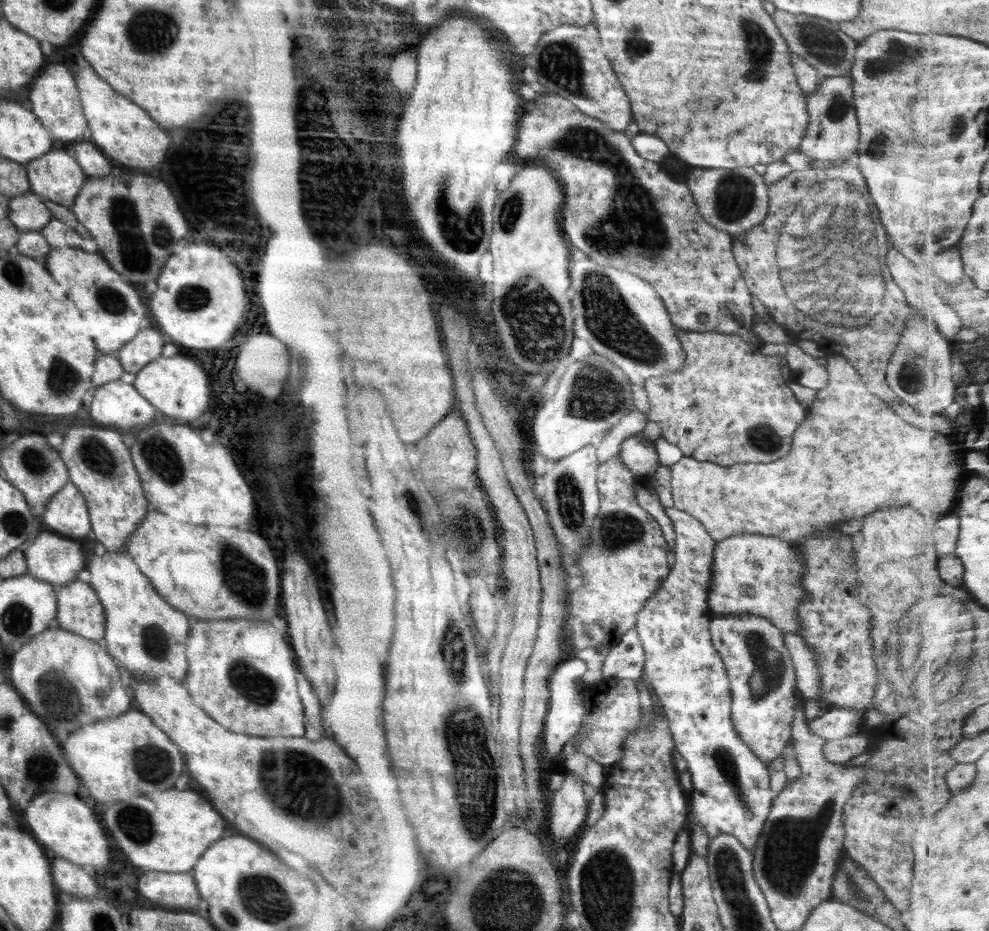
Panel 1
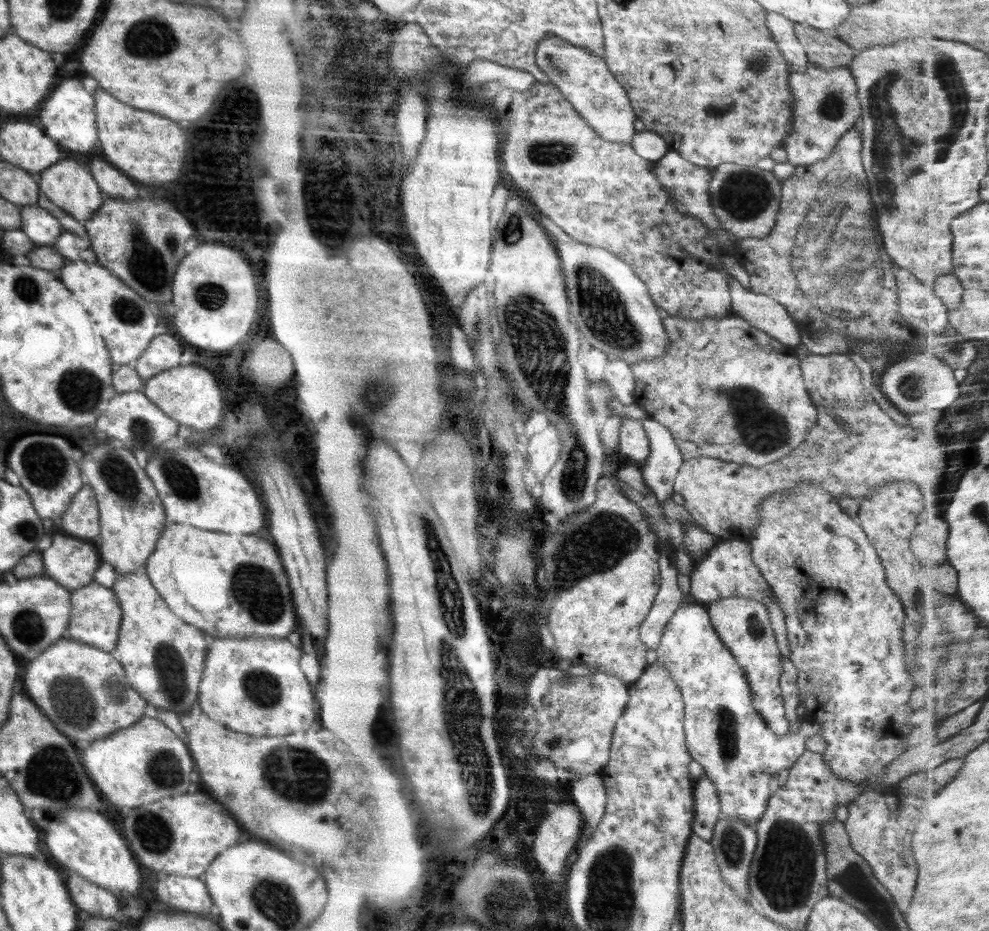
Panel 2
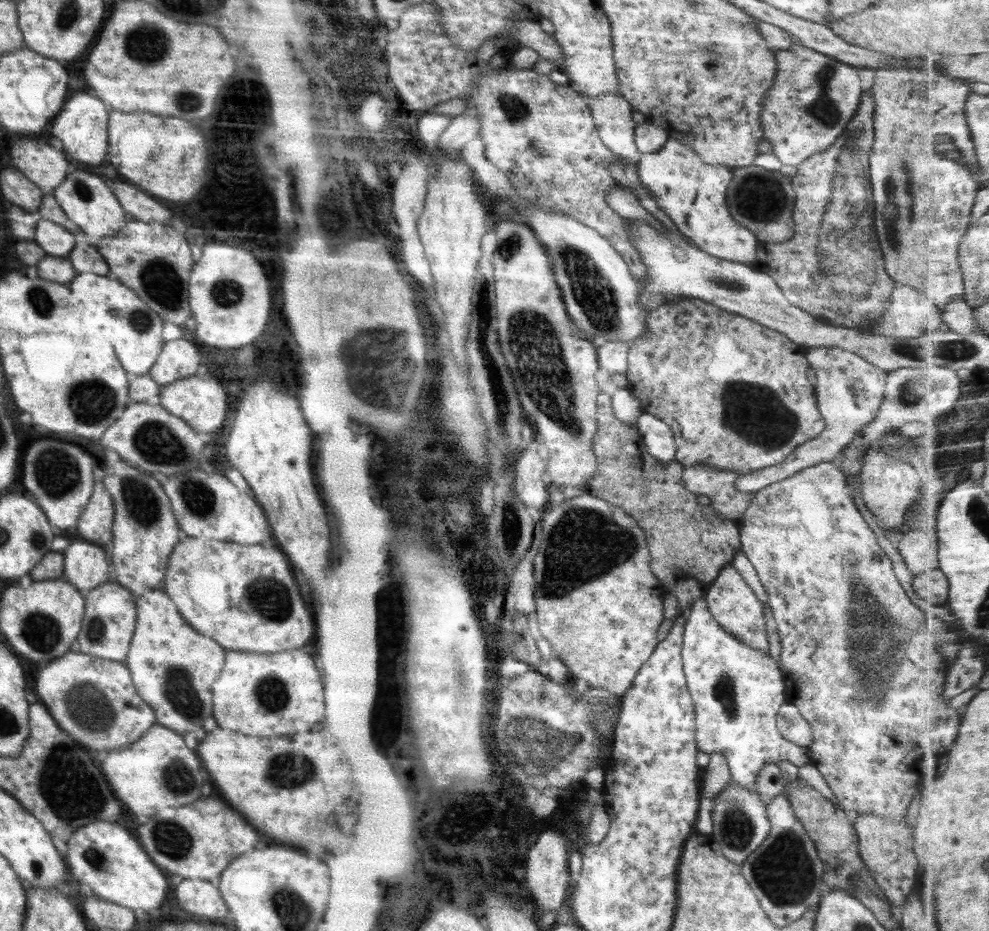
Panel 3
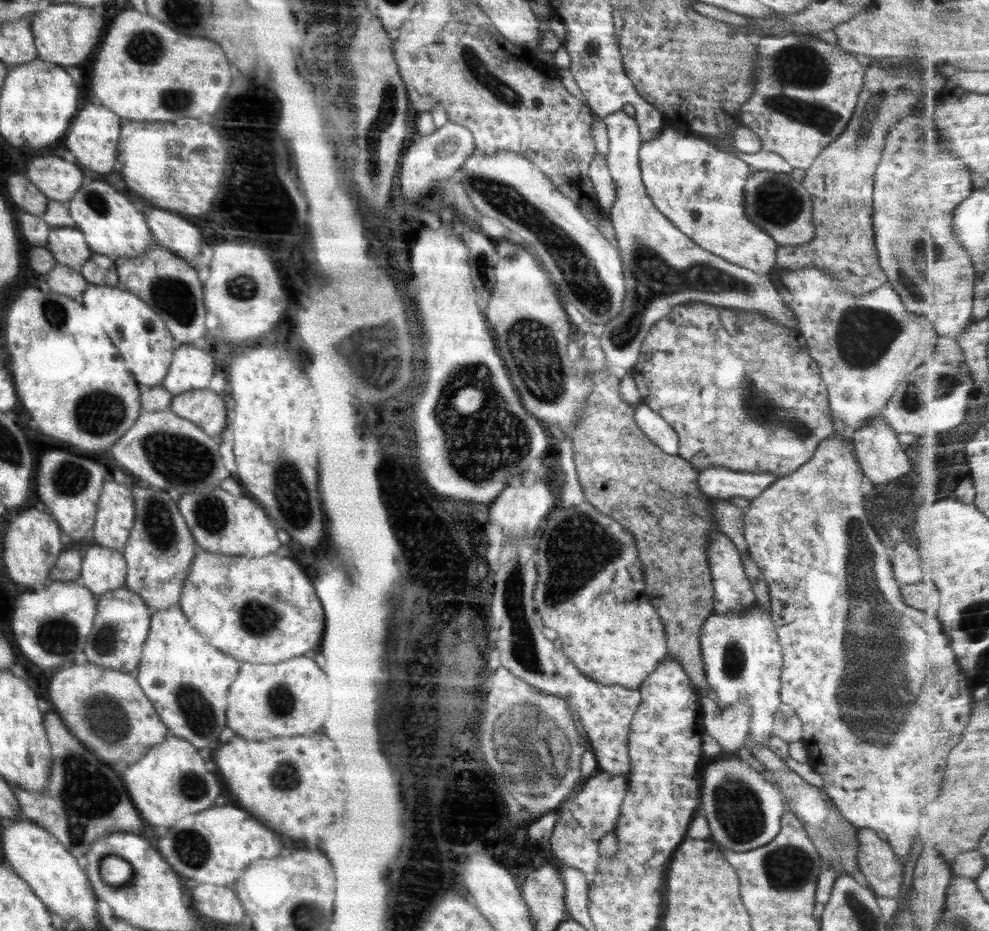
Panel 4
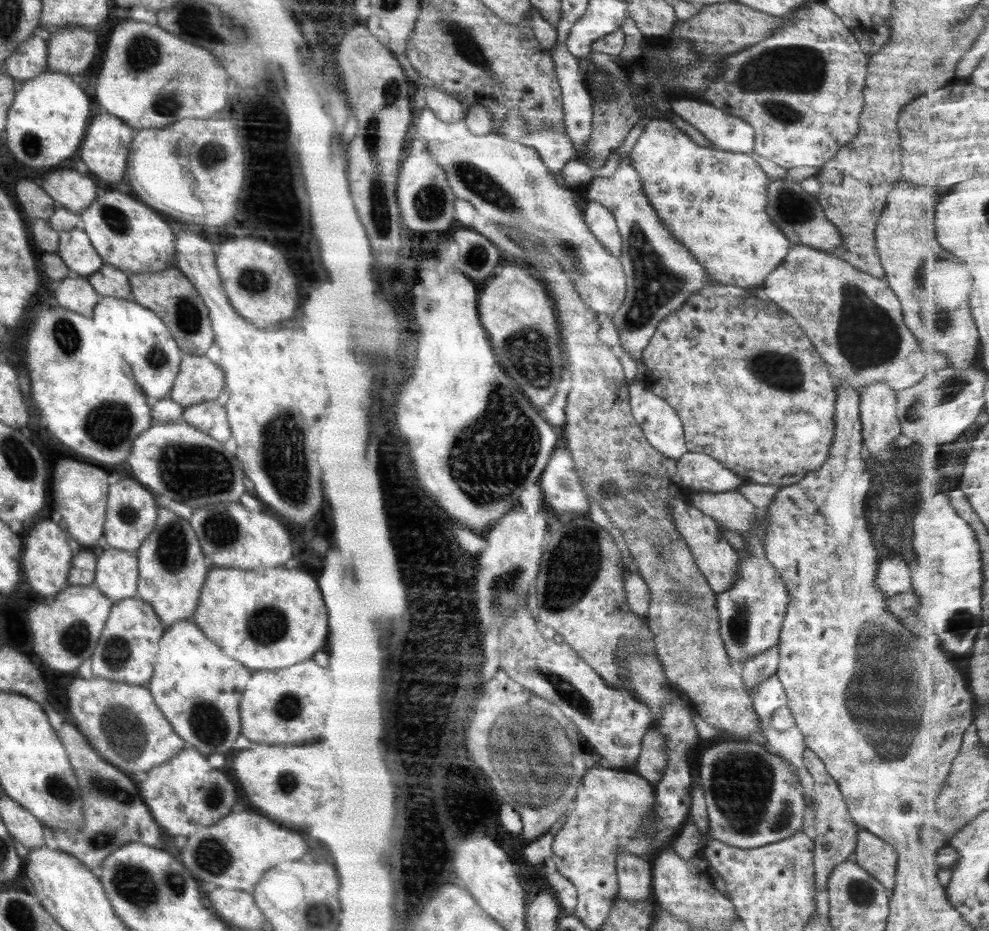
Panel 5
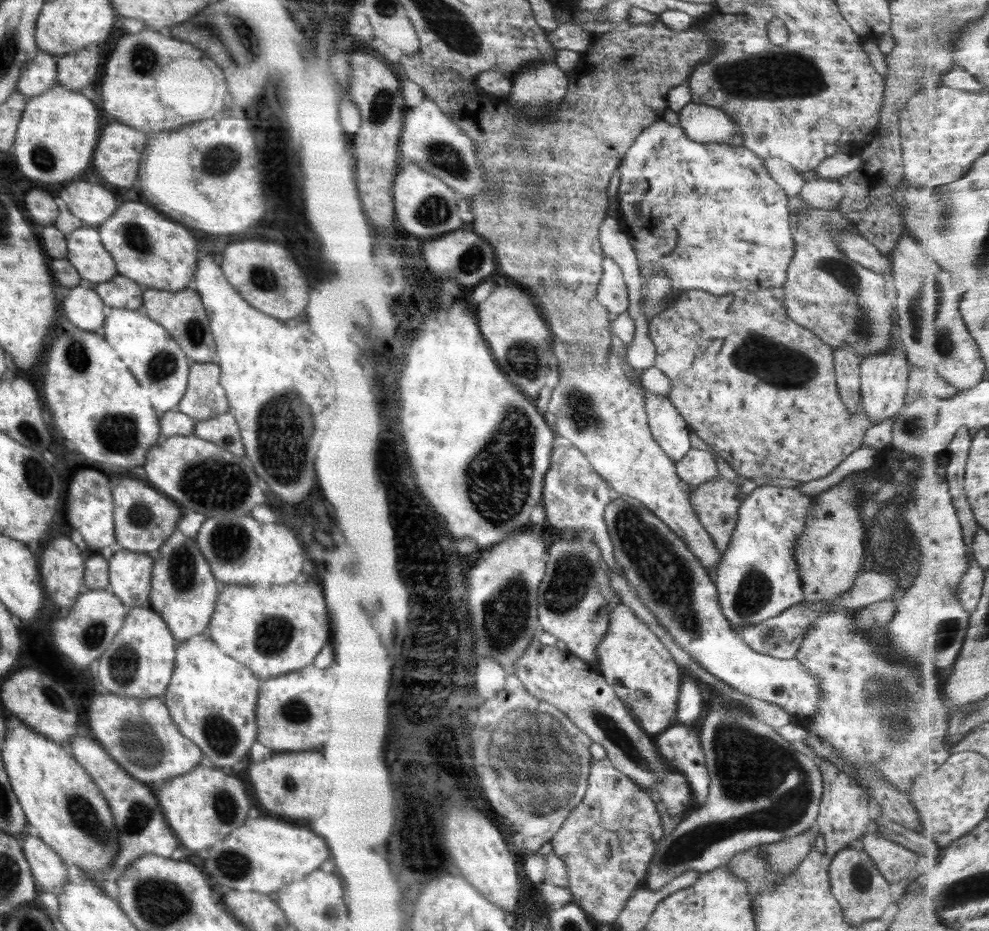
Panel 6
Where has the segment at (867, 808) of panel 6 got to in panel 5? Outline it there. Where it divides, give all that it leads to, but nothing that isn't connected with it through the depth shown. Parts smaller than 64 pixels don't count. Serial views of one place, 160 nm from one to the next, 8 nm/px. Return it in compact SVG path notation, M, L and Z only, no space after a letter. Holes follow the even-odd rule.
M805 749L805 768L797 771L803 782L808 799L812 801L812 810L806 814L806 828L814 828L816 832L814 851L815 884L820 888L826 888L829 876L833 873L833 868L848 860L848 855L855 852L857 845L857 824L851 819L847 811L846 802L842 800L842 794L837 782L828 774L825 764L814 754Z

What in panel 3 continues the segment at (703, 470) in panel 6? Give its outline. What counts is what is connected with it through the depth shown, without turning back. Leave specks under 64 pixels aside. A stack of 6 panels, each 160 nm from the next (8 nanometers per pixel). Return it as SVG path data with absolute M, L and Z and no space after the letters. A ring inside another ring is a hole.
M897 284L890 295L889 303L887 304L882 318L877 320L872 328L856 328L856 329L871 329L872 332L877 332L878 334L885 334L886 336L897 336L898 338L914 338L920 336L922 333L927 333L928 331L938 331L946 327L945 318L943 317L940 305L937 304L937 300L929 301L926 296L922 296L919 290L908 286L907 284ZM838 347L808 348L805 355L816 374L816 389L814 390L818 410L826 426L816 438L806 441L794 452L790 452L784 462L740 475L735 482L735 487L740 492L758 492L761 488L790 478L796 472L821 462L832 461L838 466L842 461L843 449L854 440L863 426L870 424L876 418L881 402L884 400L887 377L885 370L870 364L855 352Z

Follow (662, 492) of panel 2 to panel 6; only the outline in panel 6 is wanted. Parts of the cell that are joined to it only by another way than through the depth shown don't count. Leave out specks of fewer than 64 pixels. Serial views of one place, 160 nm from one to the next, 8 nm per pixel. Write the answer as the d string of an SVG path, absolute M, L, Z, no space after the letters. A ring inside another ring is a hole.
M641 390L646 399L648 424L652 436L672 461L680 461L690 447L690 429L676 407L665 396Z

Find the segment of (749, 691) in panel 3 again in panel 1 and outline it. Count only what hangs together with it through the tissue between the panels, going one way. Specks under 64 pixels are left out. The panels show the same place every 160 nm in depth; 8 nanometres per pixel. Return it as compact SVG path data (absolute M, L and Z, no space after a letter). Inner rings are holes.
M665 508L665 513L671 520L675 530L674 556L676 561L668 576L661 582L660 588L644 603L636 615L635 629L644 647L643 672L650 679L654 694L665 710L668 720L668 730L673 736L675 750L685 759L687 771L693 784L689 816L673 846L674 871L683 871L692 855L691 830L703 826L709 838L726 833L735 836L744 848L751 853L756 841L764 828L771 811L772 800L777 796L770 786L769 771L766 765L755 755L755 752L739 737L732 726L730 684L726 668L718 656L718 651L712 644L709 624L712 613L708 604L709 578L712 572L712 561L715 540L701 525L698 519L687 512ZM832 707L822 716L810 720L810 733L822 736L826 741L858 734L857 724L863 720L862 714L852 708Z

